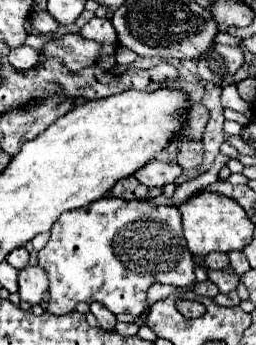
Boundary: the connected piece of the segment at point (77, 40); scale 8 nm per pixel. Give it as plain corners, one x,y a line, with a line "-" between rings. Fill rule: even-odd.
66,33
54,41
48,41
42,51
40,51
40,59
34,67
40,67
44,61
56,57
62,59
62,63
72,71
80,71
84,67
96,65
102,53
102,45
98,41
90,41
84,39
80,33

